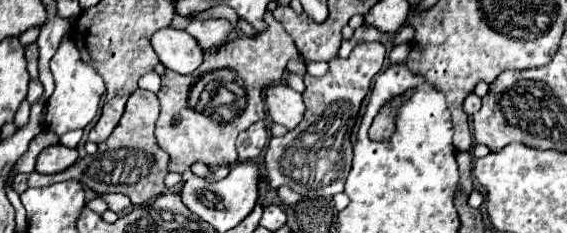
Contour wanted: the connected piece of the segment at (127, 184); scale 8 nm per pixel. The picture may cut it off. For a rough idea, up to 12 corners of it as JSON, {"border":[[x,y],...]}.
{"border":[[134,92],[110,140],[70,170],[74,178],[136,206],[166,192],[170,156],[154,136],[158,96]]}

